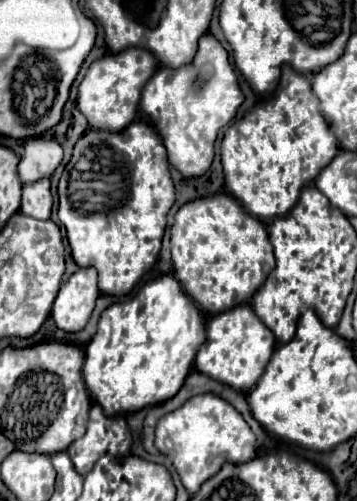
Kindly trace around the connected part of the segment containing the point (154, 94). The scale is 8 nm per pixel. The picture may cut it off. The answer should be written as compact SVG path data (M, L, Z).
M205 34L199 40L199 50L193 62L177 70L163 66L151 76L141 94L141 110L159 132L167 148L169 164L177 168L183 178L199 178L213 162L213 146L219 130L235 118L243 100L245 96L225 48L211 34Z

